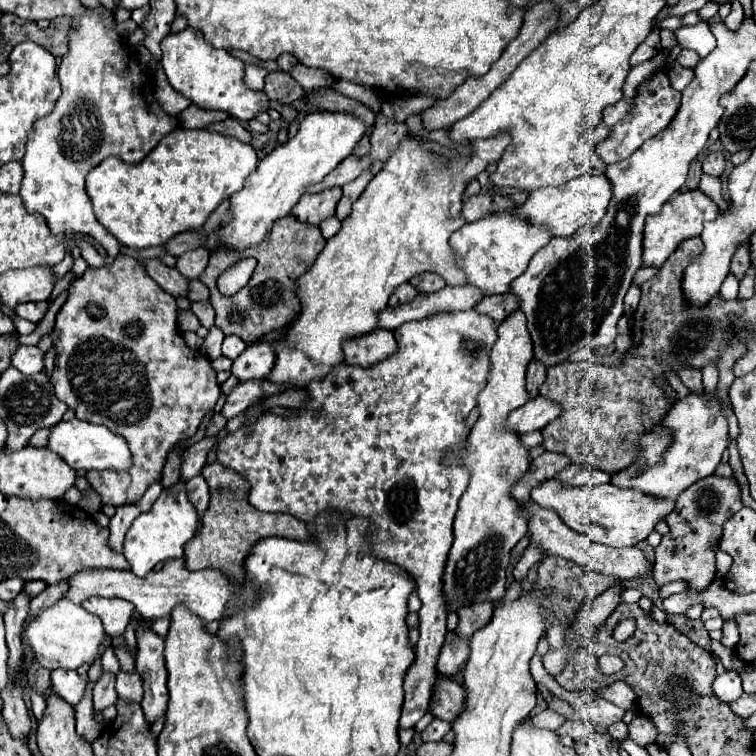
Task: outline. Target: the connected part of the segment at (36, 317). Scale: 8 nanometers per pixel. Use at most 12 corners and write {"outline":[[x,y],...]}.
{"outline":[[26,302],[16,308],[20,318],[38,324],[48,302]]}

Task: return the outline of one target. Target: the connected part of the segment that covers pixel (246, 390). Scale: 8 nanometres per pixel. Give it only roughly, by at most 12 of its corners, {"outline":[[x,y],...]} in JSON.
{"outline":[[266,380],[240,382],[226,398],[226,420],[242,414],[246,406],[266,394],[286,388]]}

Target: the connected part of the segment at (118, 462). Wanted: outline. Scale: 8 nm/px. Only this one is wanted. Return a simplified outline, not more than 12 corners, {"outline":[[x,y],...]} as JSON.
{"outline":[[72,418],[46,448],[74,470],[126,470],[128,444]]}

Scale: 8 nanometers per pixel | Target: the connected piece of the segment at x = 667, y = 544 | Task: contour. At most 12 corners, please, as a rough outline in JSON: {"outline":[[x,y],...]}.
{"outline":[[734,478],[684,490],[656,546],[654,582],[710,586],[712,542],[742,508]]}

